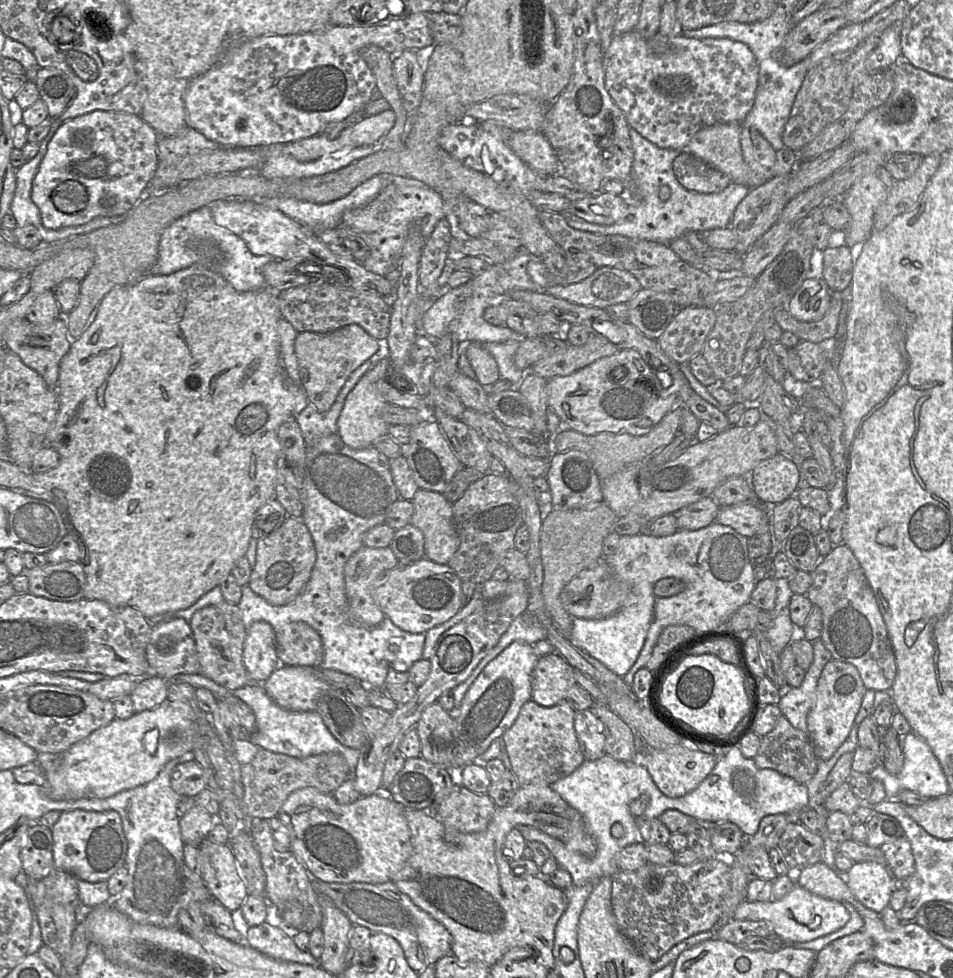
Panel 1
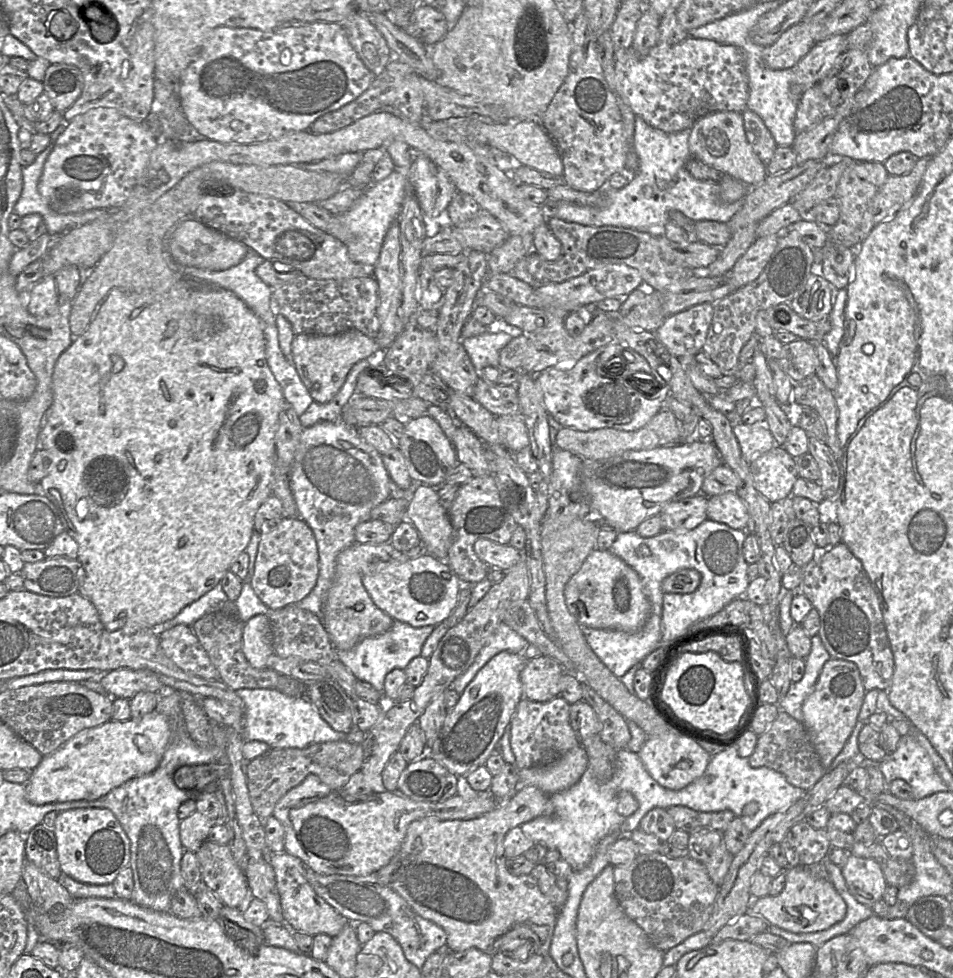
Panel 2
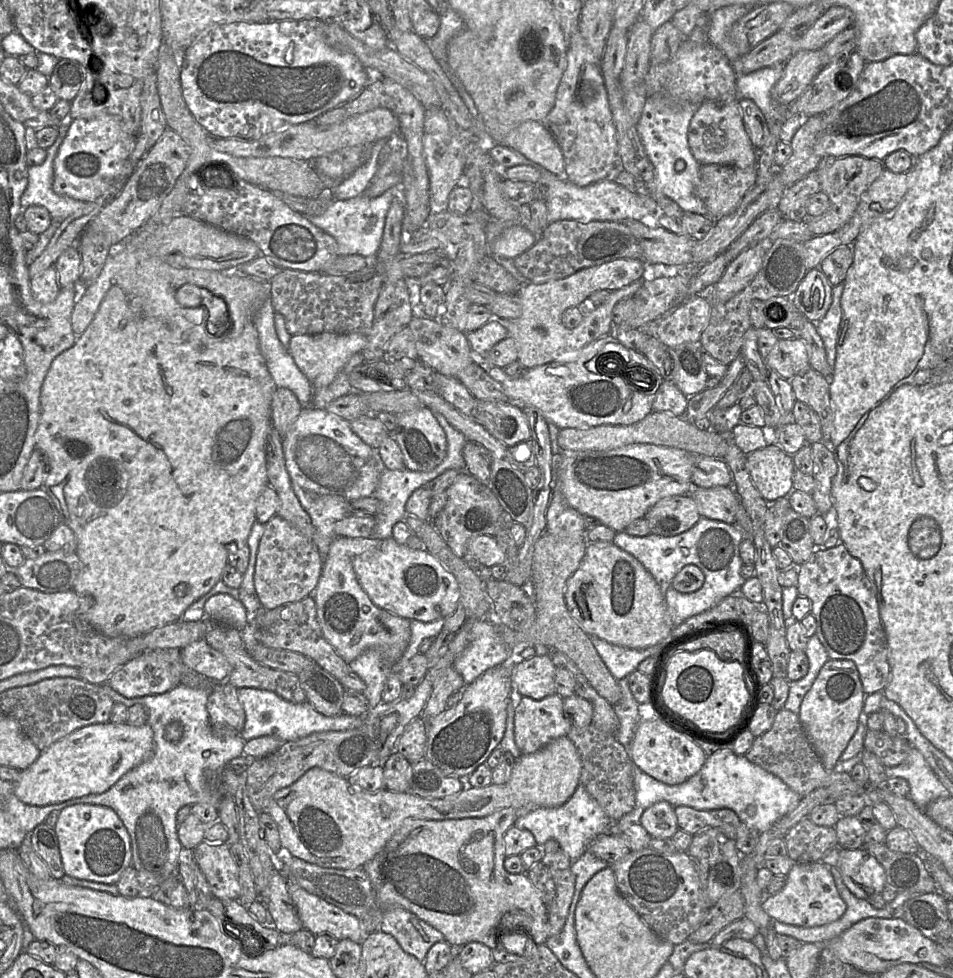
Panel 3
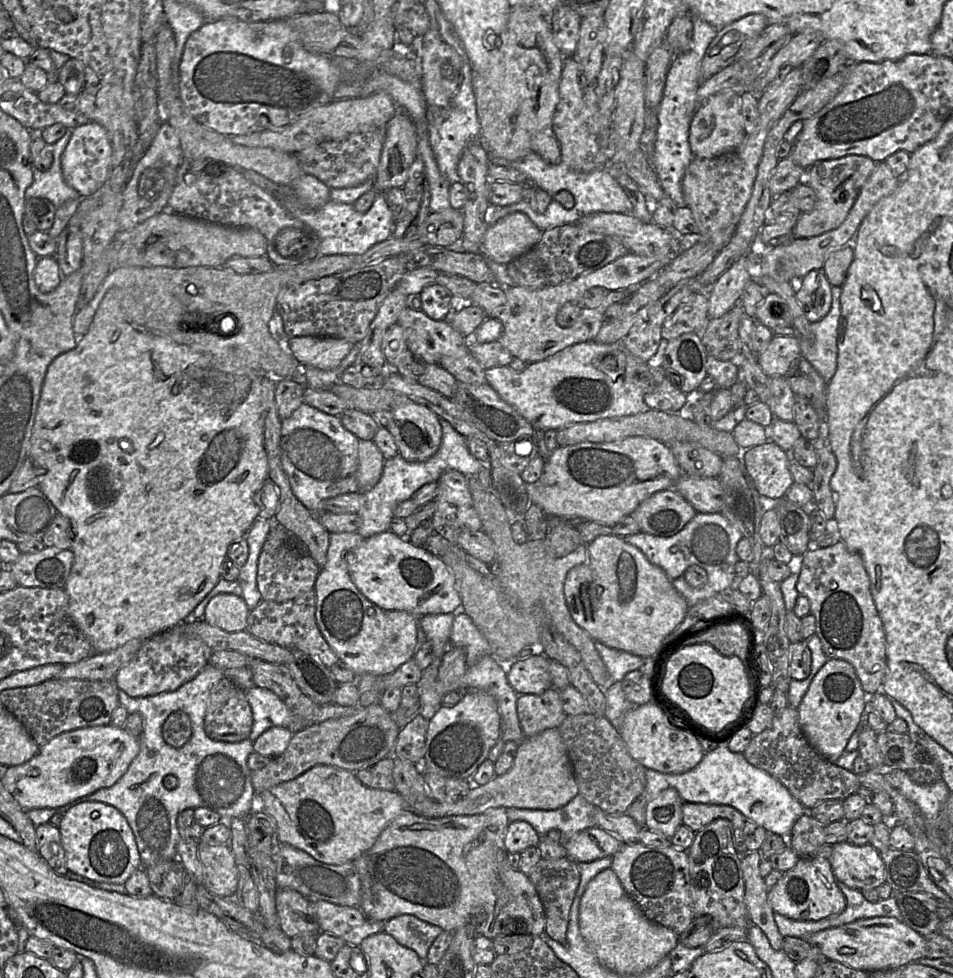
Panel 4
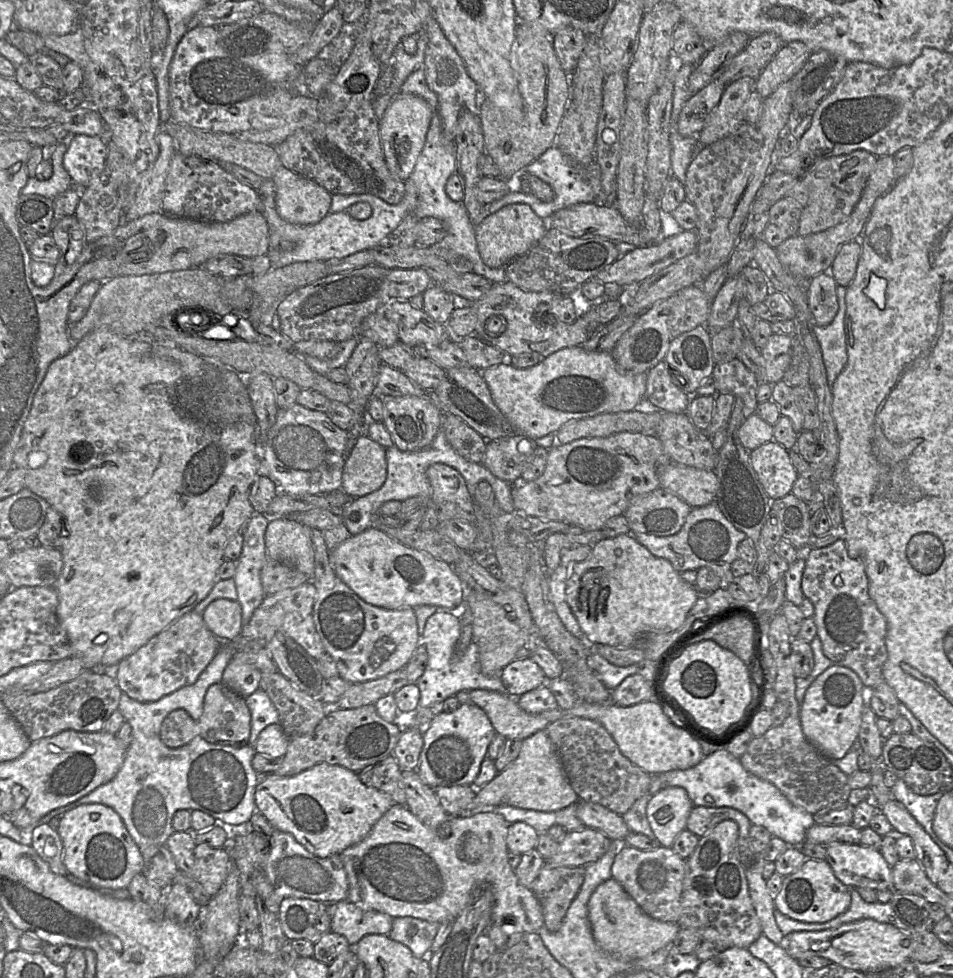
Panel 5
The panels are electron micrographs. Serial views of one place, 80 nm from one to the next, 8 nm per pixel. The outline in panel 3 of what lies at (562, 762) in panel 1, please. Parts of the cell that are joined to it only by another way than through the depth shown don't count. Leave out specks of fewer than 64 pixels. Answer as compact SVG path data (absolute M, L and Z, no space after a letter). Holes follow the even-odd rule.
M557 693L541 700L524 696L517 697L514 726L515 743L522 754L534 753L549 742L567 736L572 727L564 715L563 698Z

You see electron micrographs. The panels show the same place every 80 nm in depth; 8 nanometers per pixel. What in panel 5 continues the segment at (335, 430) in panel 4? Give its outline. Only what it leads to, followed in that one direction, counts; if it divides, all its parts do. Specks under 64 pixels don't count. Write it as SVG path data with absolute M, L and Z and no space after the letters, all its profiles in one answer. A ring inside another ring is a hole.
M295 403L289 409L279 409L274 425L261 444L258 429L258 451L263 465L263 473L273 478L280 492L286 494L324 494L343 490L343 475L346 461L352 449L349 432L336 425L328 413L312 410Z

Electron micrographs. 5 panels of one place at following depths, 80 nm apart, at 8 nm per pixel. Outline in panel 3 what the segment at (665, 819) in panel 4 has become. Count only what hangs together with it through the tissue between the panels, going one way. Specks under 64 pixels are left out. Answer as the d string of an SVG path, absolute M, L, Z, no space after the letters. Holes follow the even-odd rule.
M661 801L647 808L639 823L653 838L671 839L679 829L674 807Z

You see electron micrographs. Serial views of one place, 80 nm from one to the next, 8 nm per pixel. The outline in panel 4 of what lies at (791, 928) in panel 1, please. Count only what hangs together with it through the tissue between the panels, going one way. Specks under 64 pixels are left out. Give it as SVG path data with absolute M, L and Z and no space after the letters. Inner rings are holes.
M800 858L796 865L785 872L776 886L768 892L768 901L774 912L798 921L819 921L837 915L846 907L846 898L837 885L829 860Z

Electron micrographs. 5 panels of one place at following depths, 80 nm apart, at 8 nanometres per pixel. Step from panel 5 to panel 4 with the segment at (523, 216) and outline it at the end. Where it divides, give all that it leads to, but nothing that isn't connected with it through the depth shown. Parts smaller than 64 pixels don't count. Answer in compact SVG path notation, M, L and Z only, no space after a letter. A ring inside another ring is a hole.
M512 213L487 228L481 253L488 261L507 265L531 249L541 235L542 232L525 214Z

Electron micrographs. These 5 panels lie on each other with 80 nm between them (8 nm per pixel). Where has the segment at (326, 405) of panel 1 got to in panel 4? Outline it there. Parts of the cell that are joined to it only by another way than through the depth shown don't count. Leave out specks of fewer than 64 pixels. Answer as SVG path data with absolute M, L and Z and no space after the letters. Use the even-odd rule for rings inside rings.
M300 336L289 338L292 356L304 366L332 370L349 354L353 344L336 337Z

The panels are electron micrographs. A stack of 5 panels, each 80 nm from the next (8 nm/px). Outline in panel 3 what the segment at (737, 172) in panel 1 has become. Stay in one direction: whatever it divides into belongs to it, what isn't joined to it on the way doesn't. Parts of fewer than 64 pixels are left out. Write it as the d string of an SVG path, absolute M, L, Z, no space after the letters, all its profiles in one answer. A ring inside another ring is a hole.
M739 99L723 105L713 102L700 104L689 124L688 145L694 158L701 165L731 165L740 169L757 166L758 151L746 133Z

